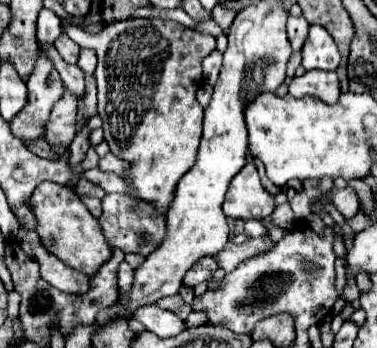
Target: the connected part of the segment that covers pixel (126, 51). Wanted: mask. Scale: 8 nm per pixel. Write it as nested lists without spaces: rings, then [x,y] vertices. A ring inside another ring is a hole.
[[[135,17],[129,21],[107,25],[101,33],[91,35],[79,27],[65,25],[63,33],[69,35],[79,47],[89,47],[97,53],[99,63],[95,79],[99,87],[99,117],[103,121],[105,141],[115,157],[129,163],[125,179],[129,183],[127,195],[135,201],[147,201],[159,215],[165,215],[175,197],[179,179],[193,167],[201,141],[203,107],[197,103],[195,93],[201,85],[201,61],[215,51],[215,37],[201,35],[193,29],[183,27],[171,19],[145,19]]]

